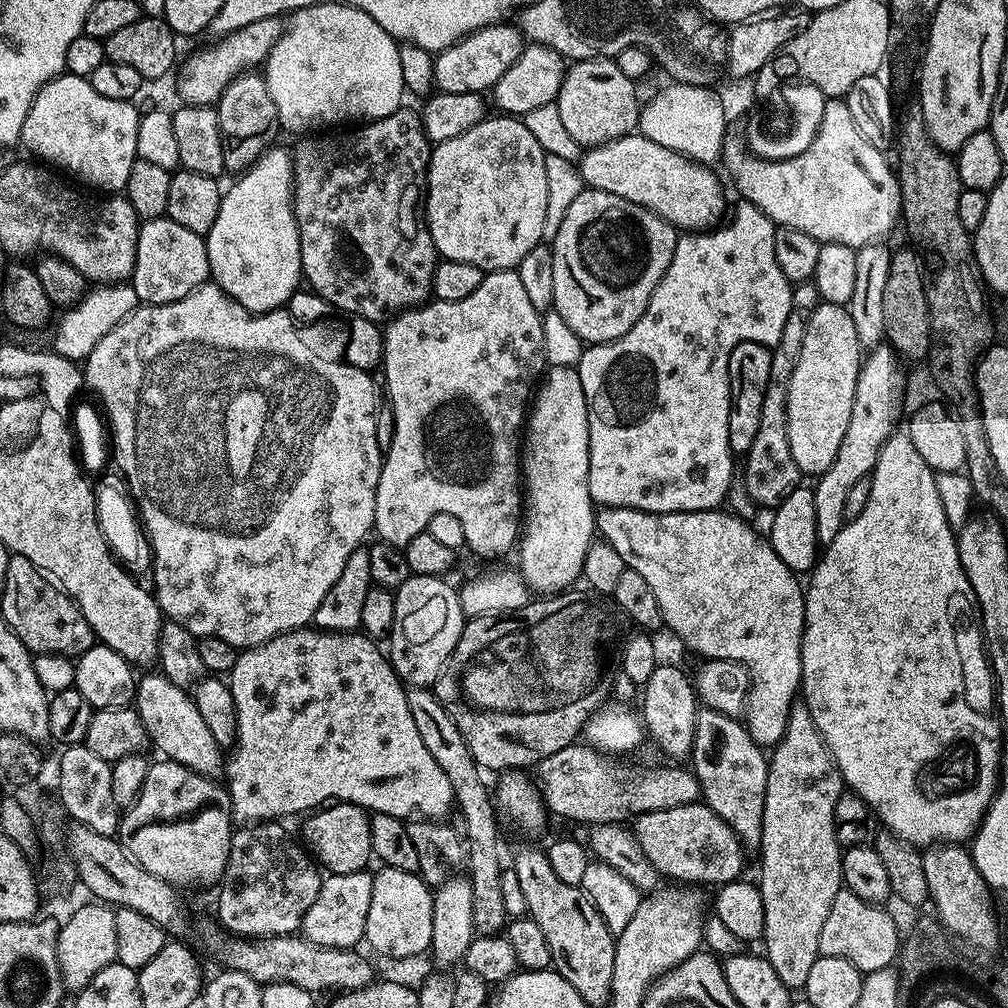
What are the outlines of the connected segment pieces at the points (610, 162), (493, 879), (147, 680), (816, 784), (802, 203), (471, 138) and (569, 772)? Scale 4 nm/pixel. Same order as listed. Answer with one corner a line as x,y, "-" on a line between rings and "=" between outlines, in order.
641,134
623,136
609,144
589,147
585,152
588,153
578,160
578,167
587,187
618,194
656,212
677,230
700,234
715,229
724,216
724,188
707,163
660,146
=
414,688
408,692
408,705
410,714
414,718
414,726
418,726
418,734
422,743
438,766
442,766
442,774
450,778
452,799
455,807
460,808
464,815
464,832
466,837
466,860
468,856
468,869
466,875
472,881
474,904
472,906
472,926
479,935
494,936
505,931
509,923
505,903
502,900
502,865
500,866
500,852
496,849
496,820
498,812
494,807
494,796
484,785
482,769
476,759
470,754
466,746
466,738
454,726
454,718
438,702
435,691
426,688
=
152,674
139,677
134,707
146,726
149,741
153,745
156,743
161,757
186,766
191,772
209,778
219,777
219,772
221,775
225,767
226,756
218,742
214,742
214,734
210,734
202,714
198,714
195,699
185,689
174,686
174,682
167,680
163,674
148,675
=
803,702
793,703
786,730
768,756
766,806
762,810
762,834
758,849
758,887
762,894
762,910
766,910
762,952
789,990
803,989
806,977
810,975
810,966
814,966
814,962
821,956
818,934
822,934
822,925
826,922
826,914
830,914
830,905
842,890
842,849
836,841
834,806
845,788
844,779
840,777
832,755
828,753
822,734
810,718
810,710
=
832,98
825,103
820,128
806,150
785,160
766,160
750,151
749,145
740,140
725,139
722,163
728,167
736,188
743,199
758,210
762,210
780,228
802,230
810,238
821,244
841,244
859,250
862,246
881,241
901,219
900,182
897,173
884,161
885,153
870,146
866,138
854,126
847,103
840,98
=
492,114
466,134
432,148
422,216
443,259
470,262
485,274
507,272
519,269
522,258
544,240
546,148
524,123
515,116
=
578,743
543,757
539,761
538,784
547,811
564,820
577,820
587,826
619,825
626,821
627,816
635,818
643,812
686,806
701,799
700,783
696,781
691,767
635,768
620,760
623,759
613,758
596,747

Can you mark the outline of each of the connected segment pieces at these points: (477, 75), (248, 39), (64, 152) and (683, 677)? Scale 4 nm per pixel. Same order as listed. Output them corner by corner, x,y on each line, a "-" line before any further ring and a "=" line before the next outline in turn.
512,22
492,24
489,28
482,28
473,32
471,36
460,41
459,44
447,48
435,57
436,83
441,92
450,94
466,94
478,92
481,94
495,89
502,76
516,62
526,47
526,37
519,27
=
277,17
258,19
247,26
238,27
232,32
223,33
216,41
194,51
177,71
176,88
181,101
192,105
215,105
225,88
240,75
259,67
268,57
277,37
282,31
=
61,74
38,90
30,114
22,122
19,143
41,156
36,157
41,161
57,169
65,168
60,169
65,173
73,172
77,181
93,184
96,187
93,189
122,190
126,178
130,178
130,166
138,158
136,139
140,117
135,103
102,98
91,79
=
657,663
654,674
642,685
644,692
643,727
651,738
666,755
669,761
684,762
691,757
694,730
696,729
696,713
698,701
693,681
680,668
672,664

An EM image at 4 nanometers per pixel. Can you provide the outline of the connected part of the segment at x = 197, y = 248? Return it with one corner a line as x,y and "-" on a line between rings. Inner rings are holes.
167,215
141,223
134,270
130,277
130,287
138,294
141,302
178,302
178,298
186,298
190,290
205,283
209,276
210,262
205,237
194,234
194,230
186,230
186,226
178,226
178,222
168,219

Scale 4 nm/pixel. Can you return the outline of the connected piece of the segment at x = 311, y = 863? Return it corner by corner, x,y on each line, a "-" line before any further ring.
264,822
259,826
237,827
232,833
226,870
218,881
220,897
216,900
216,912
220,915
219,923
248,938
295,933
303,923
304,912
310,910
314,898
318,898
322,872
317,861
311,855
308,857
276,826

